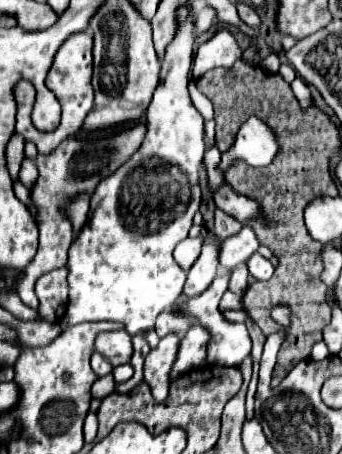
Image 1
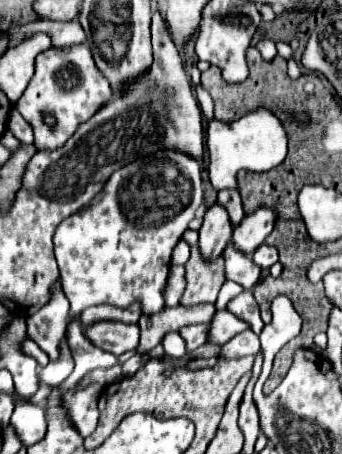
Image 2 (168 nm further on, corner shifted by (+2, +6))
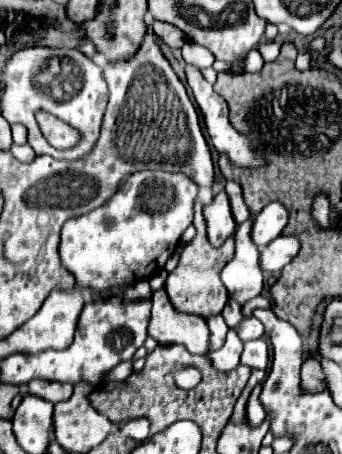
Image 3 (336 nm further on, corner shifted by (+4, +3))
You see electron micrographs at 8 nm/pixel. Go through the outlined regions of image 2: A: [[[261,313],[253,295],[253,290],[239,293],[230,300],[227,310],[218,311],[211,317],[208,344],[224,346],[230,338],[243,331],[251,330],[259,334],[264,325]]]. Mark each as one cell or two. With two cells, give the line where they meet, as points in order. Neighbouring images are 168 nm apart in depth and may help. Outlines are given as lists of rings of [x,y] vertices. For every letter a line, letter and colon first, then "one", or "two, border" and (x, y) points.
A: two, border (227, 310), (241, 318), (250, 329)

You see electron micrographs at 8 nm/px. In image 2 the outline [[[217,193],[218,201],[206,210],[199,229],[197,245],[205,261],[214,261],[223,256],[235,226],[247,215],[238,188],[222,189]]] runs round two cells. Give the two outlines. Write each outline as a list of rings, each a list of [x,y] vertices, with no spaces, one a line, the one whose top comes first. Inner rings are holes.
[[[227,188],[217,191],[217,204],[225,206],[232,226],[237,226],[247,215],[244,212],[241,195],[238,188]]]
[[[214,203],[206,210],[199,229],[200,238],[197,244],[205,261],[214,261],[223,256],[234,229],[235,226],[232,226],[225,206]]]

